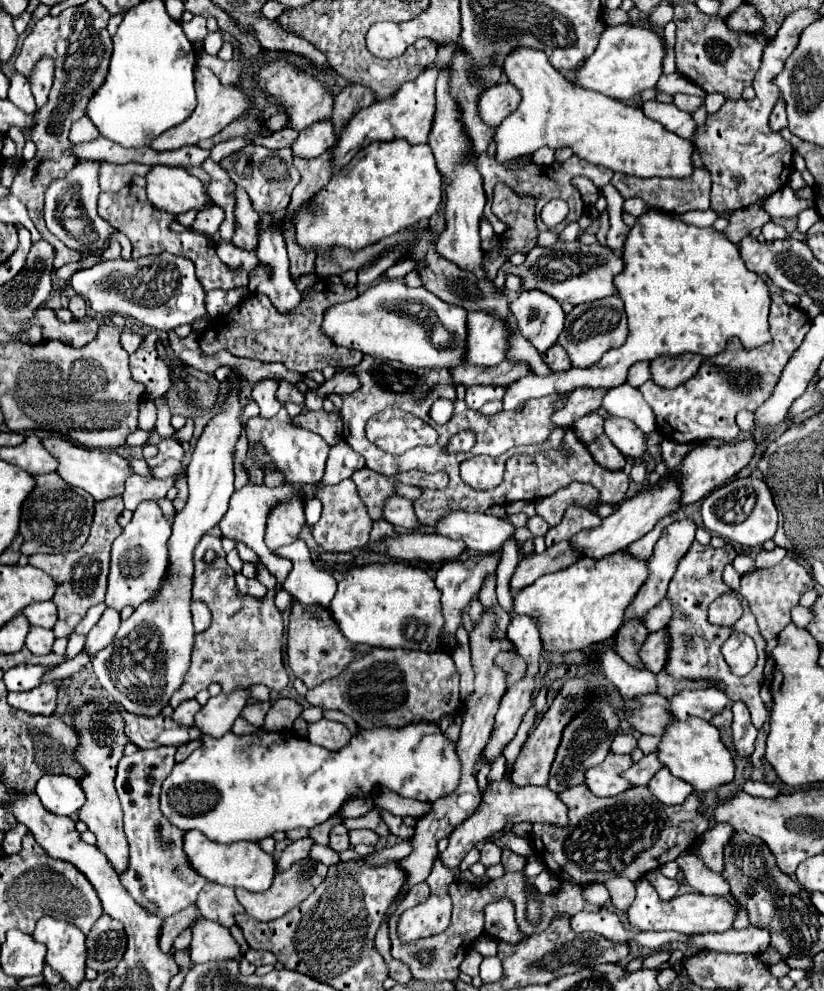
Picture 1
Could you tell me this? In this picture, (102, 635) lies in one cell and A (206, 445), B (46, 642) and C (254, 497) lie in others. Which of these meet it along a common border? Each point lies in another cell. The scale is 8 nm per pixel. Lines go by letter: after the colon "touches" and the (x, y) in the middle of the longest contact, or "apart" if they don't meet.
A: touches (109, 643)
B: apart
C: apart

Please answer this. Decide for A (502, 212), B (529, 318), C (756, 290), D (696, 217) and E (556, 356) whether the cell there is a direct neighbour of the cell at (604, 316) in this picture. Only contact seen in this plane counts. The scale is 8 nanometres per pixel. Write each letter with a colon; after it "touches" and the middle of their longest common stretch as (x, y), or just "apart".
A: apart
B: touches (561, 329)
C: touches (615, 347)
D: apart
E: touches (567, 352)

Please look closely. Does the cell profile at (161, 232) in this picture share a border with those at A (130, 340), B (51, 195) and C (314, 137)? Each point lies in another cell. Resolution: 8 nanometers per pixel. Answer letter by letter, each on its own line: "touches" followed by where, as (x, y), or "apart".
A: apart
B: touches (97, 206)
C: apart

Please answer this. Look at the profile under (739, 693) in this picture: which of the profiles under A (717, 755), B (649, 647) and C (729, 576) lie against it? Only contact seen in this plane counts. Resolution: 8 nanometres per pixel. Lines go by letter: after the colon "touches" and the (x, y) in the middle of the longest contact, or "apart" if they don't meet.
A: apart
B: touches (669, 648)
C: touches (722, 578)

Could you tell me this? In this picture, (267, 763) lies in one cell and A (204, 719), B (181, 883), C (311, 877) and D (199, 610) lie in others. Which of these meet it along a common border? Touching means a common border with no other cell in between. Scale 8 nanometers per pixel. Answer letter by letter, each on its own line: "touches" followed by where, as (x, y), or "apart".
A: touches (216, 737)
B: touches (159, 804)
C: apart
D: apart

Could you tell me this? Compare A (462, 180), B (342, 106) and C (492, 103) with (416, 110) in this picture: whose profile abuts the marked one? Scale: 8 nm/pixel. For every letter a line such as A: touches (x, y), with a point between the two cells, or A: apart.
A: touches (436, 107)
B: touches (352, 118)
C: apart

